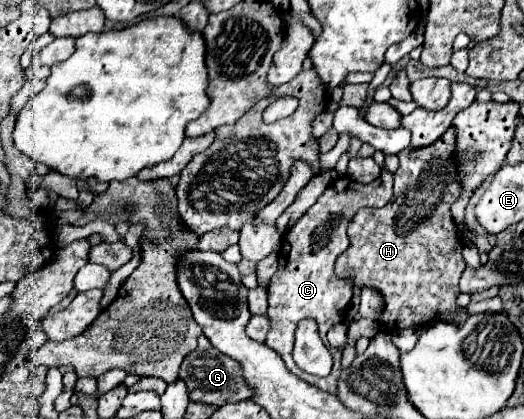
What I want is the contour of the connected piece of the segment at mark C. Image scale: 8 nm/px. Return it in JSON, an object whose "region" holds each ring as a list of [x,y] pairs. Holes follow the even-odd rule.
{"region":[[[381,170],[381,176],[367,186],[353,182],[347,176],[339,178],[331,186],[327,186],[327,190],[319,196],[319,200],[285,234],[285,244],[279,252],[279,268],[273,274],[273,278],[269,282],[269,290],[267,290],[267,294],[269,294],[267,316],[271,320],[271,328],[269,328],[265,344],[269,342],[269,346],[283,358],[285,366],[293,374],[297,374],[305,382],[311,382],[313,386],[317,386],[323,392],[331,392],[331,394],[337,392],[337,378],[341,372],[341,350],[329,346],[325,336],[333,324],[343,320],[343,316],[347,312],[345,308],[349,306],[349,302],[353,298],[353,284],[335,274],[335,260],[349,248],[347,224],[351,222],[357,208],[363,208],[363,206],[383,208],[385,204],[391,202],[391,198],[393,198],[393,174],[389,174],[385,170]],[[301,318],[317,320],[319,336],[333,356],[333,370],[327,378],[319,378],[319,376],[299,370],[291,358],[295,328]]]}

